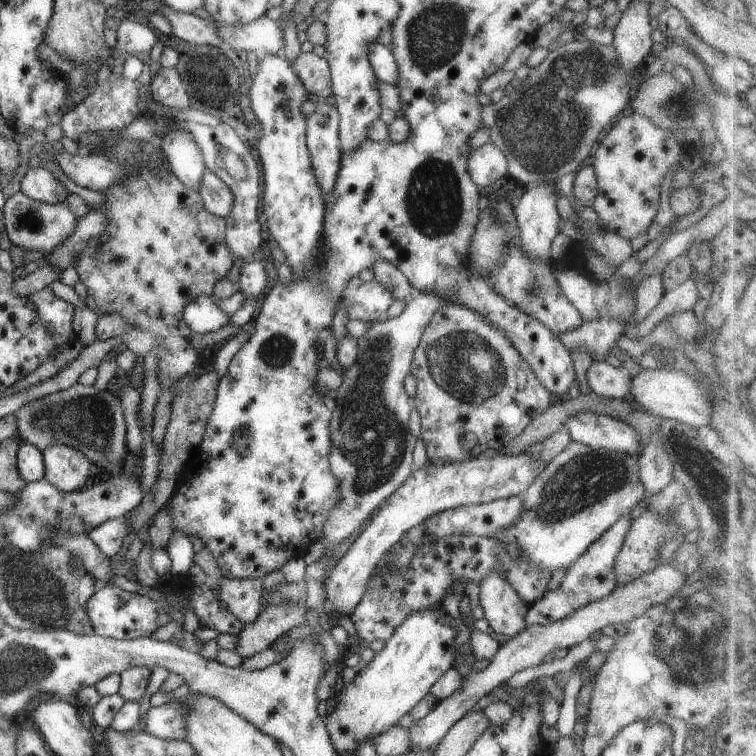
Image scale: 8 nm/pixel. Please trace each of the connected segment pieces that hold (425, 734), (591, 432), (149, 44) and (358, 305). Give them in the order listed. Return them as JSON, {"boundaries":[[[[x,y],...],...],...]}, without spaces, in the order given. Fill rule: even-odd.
{"boundaries":[[[[670,564],[660,565],[639,576],[635,581],[616,585],[602,599],[581,606],[563,619],[558,619],[547,625],[528,625],[519,632],[518,636],[503,643],[485,668],[475,673],[468,673],[465,677],[462,676],[460,688],[442,700],[425,718],[415,720],[414,725],[408,728],[410,748],[406,753],[412,751],[421,753],[438,746],[457,720],[460,720],[478,703],[486,701],[488,693],[493,688],[504,685],[506,680],[516,672],[529,666],[539,665],[544,662],[544,658],[548,654],[554,654],[561,648],[570,649],[575,644],[589,638],[593,632],[610,631],[616,622],[626,625],[627,622],[640,616],[652,605],[670,600],[682,588],[688,575],[690,574],[681,572]]],[[[582,411],[573,414],[563,425],[573,441],[621,452],[633,457],[640,456],[644,444],[629,424],[605,414]]],[[[124,19],[116,26],[117,41],[113,50],[120,53],[135,54],[150,52],[158,36],[151,25],[139,24]]],[[[374,279],[354,288],[343,301],[350,319],[370,322],[384,317],[394,298],[388,287]]]]}

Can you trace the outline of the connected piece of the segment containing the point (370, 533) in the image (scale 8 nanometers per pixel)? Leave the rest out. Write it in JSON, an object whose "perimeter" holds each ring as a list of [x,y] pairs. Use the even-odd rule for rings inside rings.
{"perimeter":[[[524,452],[517,455],[492,453],[458,463],[442,466],[428,464],[426,468],[415,469],[389,497],[385,498],[380,511],[373,515],[370,524],[325,580],[325,609],[323,611],[325,624],[321,625],[322,633],[331,634],[331,631],[339,625],[337,620],[341,616],[351,619],[367,590],[367,583],[377,565],[389,549],[399,542],[400,536],[405,531],[424,522],[429,516],[446,509],[481,505],[496,499],[524,494],[546,467],[546,462],[542,462],[540,457],[536,458]]]}

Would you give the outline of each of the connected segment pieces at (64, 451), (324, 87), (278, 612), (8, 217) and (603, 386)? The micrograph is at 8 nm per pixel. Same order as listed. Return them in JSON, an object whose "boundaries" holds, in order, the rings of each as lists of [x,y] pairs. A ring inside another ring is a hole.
{"boundaries":[[[[58,442],[42,452],[46,482],[58,490],[77,491],[91,483],[92,464],[78,449]]],[[[303,52],[296,56],[294,70],[310,94],[318,94],[322,100],[333,94],[331,72],[328,61],[313,52]]],[[[296,603],[285,607],[284,605],[266,606],[262,609],[258,616],[249,625],[244,625],[243,629],[237,634],[238,642],[236,648],[233,650],[238,656],[243,659],[254,656],[260,651],[270,648],[271,644],[285,632],[288,632],[290,628],[299,626],[303,621],[303,617],[307,612],[307,608],[304,604]]],[[[22,191],[10,196],[2,208],[4,214],[4,226],[13,245],[24,250],[42,250],[43,255],[49,255],[52,251],[57,251],[69,236],[75,231],[77,218],[69,211],[66,203],[53,205],[41,203],[28,196]]],[[[594,361],[587,371],[587,382],[598,396],[624,399],[631,391],[631,378],[622,368]]]]}

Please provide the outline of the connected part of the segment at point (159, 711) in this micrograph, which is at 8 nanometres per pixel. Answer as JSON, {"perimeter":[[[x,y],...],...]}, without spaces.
{"perimeter":[[[174,699],[160,707],[151,707],[146,714],[146,729],[144,732],[161,739],[184,740],[187,736],[186,716],[187,706],[179,705],[179,702]]]}

